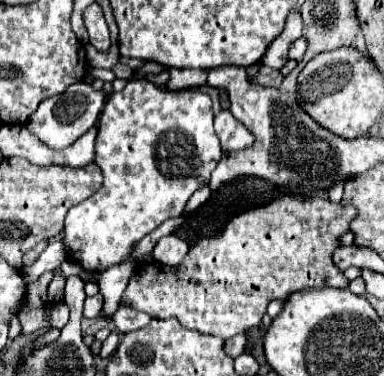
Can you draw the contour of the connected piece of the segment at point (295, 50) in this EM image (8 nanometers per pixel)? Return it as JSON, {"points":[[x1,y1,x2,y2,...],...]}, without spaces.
{"points":[[304,37,296,39,296,41,290,45,290,59,296,59,296,61,300,61,300,59,304,57,306,49,308,49,308,41,306,41]]}

